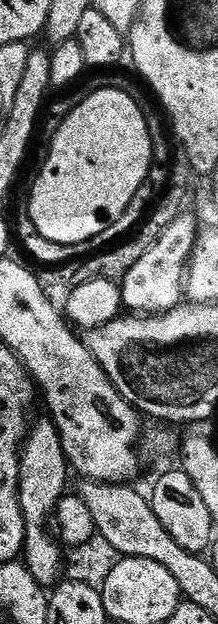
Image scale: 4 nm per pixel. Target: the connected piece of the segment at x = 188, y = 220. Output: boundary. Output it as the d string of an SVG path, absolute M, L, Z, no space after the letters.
M182 211L171 226L159 234L155 243L149 245L147 254L127 270L127 274L119 281L121 286L121 303L130 313L143 316L155 316L158 312L169 312L183 300L185 269L189 263L189 251L197 240L199 225L194 213Z

